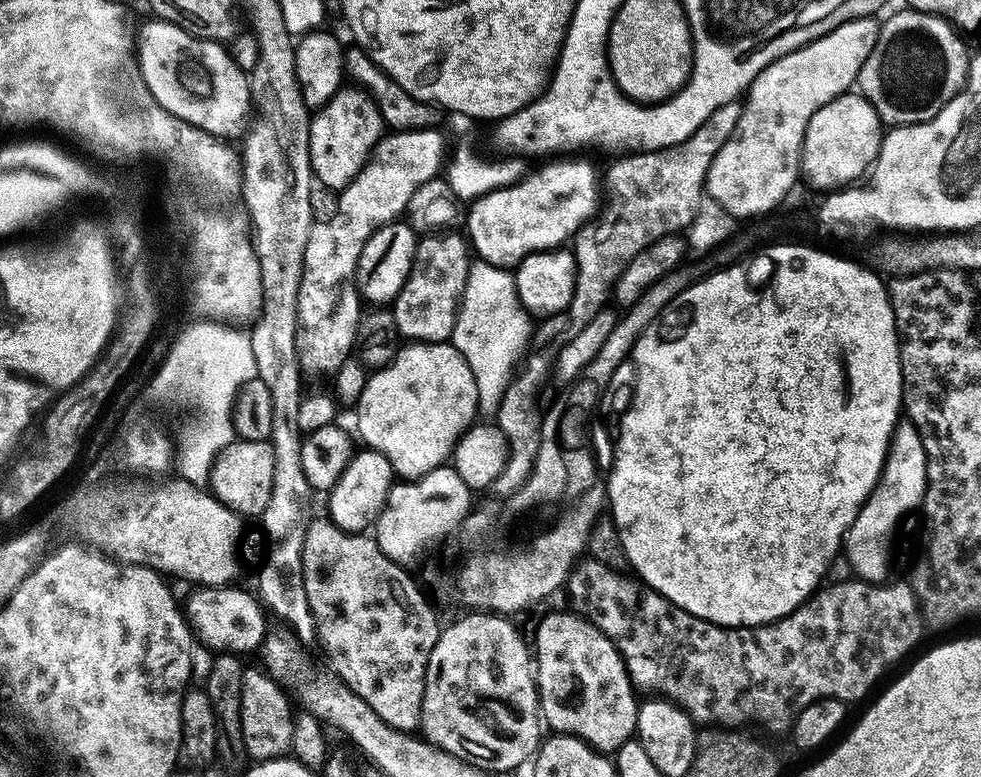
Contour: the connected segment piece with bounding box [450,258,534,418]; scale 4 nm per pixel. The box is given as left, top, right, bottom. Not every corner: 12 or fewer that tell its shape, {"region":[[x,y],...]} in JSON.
{"region":[[471,261],[450,340],[495,417],[534,322],[513,273]]}

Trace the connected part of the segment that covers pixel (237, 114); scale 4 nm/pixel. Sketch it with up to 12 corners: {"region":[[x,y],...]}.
{"region":[[139,29],[153,98],[212,138],[243,137],[254,97],[223,43]]}

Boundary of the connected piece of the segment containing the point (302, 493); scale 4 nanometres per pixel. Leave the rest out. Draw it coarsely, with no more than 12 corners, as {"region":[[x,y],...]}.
{"region":[[301,447],[274,450],[258,591],[313,639],[301,552],[312,489]]}

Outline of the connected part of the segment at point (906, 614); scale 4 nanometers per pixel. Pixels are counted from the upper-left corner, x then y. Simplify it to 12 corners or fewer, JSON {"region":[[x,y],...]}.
{"region":[[591,558],[571,611],[637,693],[787,733],[862,699],[926,628],[911,583],[840,578],[727,628]]}

